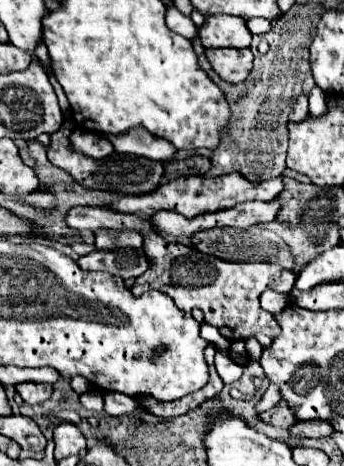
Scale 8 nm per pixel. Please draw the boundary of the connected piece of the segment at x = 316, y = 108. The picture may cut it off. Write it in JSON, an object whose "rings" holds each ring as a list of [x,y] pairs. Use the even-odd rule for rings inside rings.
{"rings":[[[314,86],[314,90],[310,92],[310,114],[312,116],[322,116],[322,114],[326,114],[326,94],[318,88],[318,86]]]}

